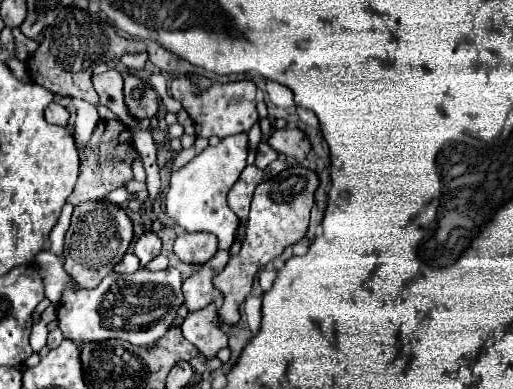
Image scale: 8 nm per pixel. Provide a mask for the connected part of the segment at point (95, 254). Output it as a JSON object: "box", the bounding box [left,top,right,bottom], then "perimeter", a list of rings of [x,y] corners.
{"box":[65,200,133,288],"perimeter":[[[109,200],[81,202],[75,206],[71,226],[65,234],[65,270],[81,284],[81,288],[95,288],[109,272],[113,272],[113,266],[123,258],[131,240],[133,222],[121,206]]]}

